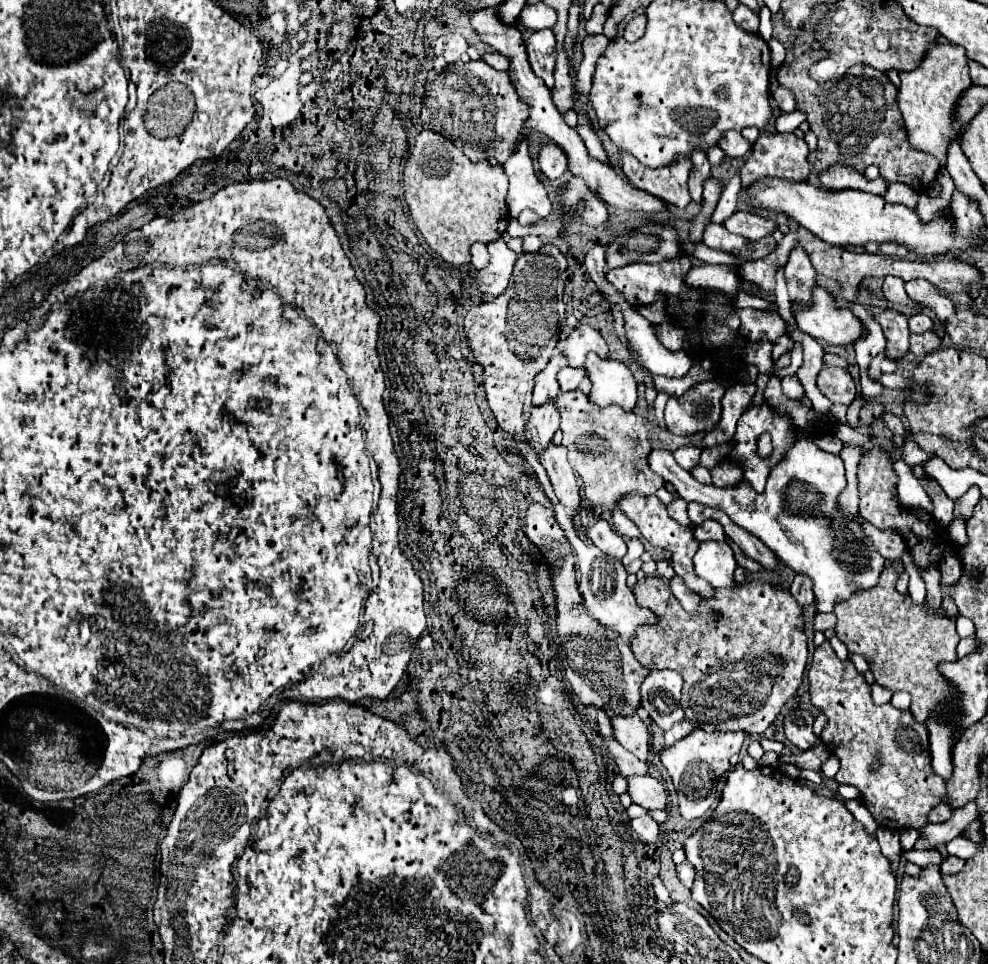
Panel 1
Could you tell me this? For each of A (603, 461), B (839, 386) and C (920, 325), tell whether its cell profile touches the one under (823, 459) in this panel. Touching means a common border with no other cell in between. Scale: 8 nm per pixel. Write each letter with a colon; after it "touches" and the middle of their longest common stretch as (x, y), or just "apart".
A: touches (651, 468)
B: apart
C: apart

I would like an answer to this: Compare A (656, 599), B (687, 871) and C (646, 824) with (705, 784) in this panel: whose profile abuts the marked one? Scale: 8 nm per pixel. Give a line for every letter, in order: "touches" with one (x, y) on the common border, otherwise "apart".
A: touches (721, 730)
B: apart
C: apart

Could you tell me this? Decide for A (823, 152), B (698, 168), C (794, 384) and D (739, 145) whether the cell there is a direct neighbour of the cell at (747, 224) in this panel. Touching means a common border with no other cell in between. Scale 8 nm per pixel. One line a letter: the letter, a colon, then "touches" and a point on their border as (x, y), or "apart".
A: apart
B: apart
C: apart
D: apart

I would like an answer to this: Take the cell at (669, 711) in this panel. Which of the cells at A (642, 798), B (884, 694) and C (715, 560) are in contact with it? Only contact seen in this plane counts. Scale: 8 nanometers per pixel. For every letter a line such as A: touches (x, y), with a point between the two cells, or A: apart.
A: apart
B: apart
C: apart

